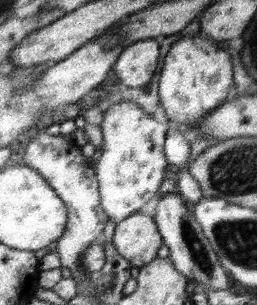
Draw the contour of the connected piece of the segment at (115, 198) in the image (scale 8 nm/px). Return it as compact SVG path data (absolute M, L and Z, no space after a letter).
M120 102L103 112L103 142L97 154L100 161L95 169L98 185L101 185L102 209L113 222L118 223L132 216L160 189L168 167L164 139L171 126L170 121L156 121L136 102Z

